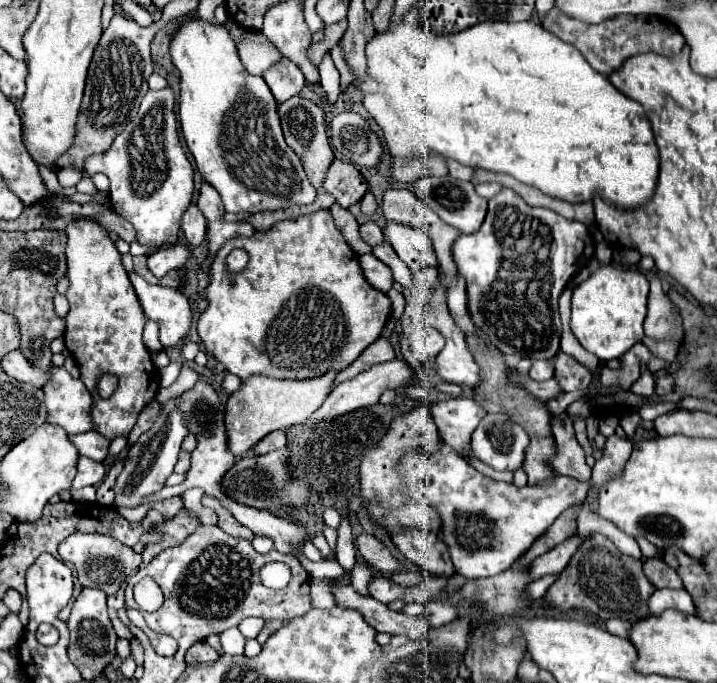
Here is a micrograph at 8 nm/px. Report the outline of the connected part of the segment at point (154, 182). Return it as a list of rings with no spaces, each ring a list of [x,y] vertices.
[[[172,89],[148,91],[138,115],[114,139],[108,153],[86,159],[86,173],[104,173],[110,179],[110,203],[122,219],[132,223],[140,245],[160,249],[170,241],[178,241],[180,217],[194,193],[194,171],[176,133]]]

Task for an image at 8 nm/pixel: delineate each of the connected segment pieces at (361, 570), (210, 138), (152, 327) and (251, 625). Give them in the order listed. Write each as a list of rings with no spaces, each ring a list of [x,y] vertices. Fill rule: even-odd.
[[[356,563],[354,565],[354,569],[352,569],[352,587],[362,597],[370,597],[370,593],[368,593],[370,577],[372,577],[372,569],[368,569],[364,563]]]
[[[186,17],[170,43],[172,63],[180,71],[180,125],[194,155],[202,177],[218,189],[228,213],[262,213],[288,209],[294,205],[310,205],[316,199],[316,189],[304,173],[300,157],[288,147],[282,135],[276,101],[262,77],[246,73],[238,59],[234,41],[224,25],[208,25],[200,17]]]
[[[148,321],[148,323],[146,323],[142,337],[144,337],[144,345],[146,345],[148,349],[154,349],[154,351],[160,351],[160,349],[162,349],[162,345],[160,345],[160,341],[158,341],[158,325],[156,325],[154,321]]]
[[[242,619],[240,625],[238,625],[238,629],[240,629],[240,633],[244,637],[256,637],[258,631],[262,629],[262,625],[264,625],[262,619]]]

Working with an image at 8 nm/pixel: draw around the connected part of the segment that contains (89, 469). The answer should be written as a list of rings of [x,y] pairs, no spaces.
[[[80,457],[78,459],[78,473],[76,473],[74,481],[72,481],[72,487],[82,489],[86,485],[98,485],[104,479],[104,473],[106,473],[106,469],[104,469],[102,463]]]

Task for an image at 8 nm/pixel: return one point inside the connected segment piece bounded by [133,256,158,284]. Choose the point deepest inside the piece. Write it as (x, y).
(139, 262)

